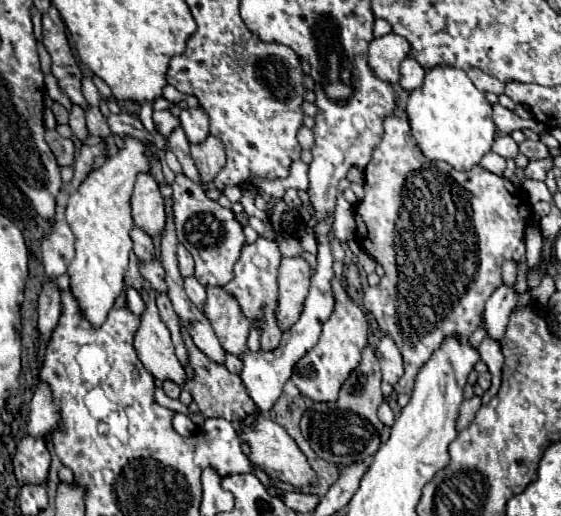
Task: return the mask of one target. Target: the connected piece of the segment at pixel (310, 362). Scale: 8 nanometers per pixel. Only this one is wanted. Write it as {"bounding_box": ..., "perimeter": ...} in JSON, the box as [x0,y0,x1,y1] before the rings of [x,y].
{"bounding_box":[291,276,369,402],"perimeter":[[[337,276],[331,280],[331,286],[333,286],[335,302],[337,302],[335,310],[333,310],[331,318],[323,324],[323,332],[321,332],[321,338],[319,338],[317,346],[295,364],[293,376],[291,376],[293,384],[301,390],[301,394],[311,398],[313,402],[337,400],[339,388],[343,386],[343,382],[347,380],[351,370],[359,364],[361,350],[369,342],[365,314],[351,302],[351,298],[347,296],[345,286],[337,280]]]}

